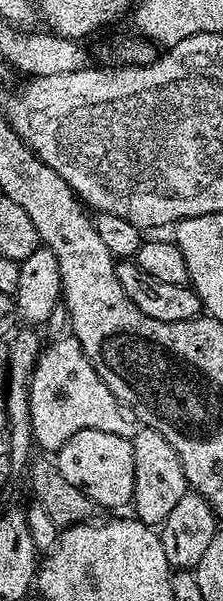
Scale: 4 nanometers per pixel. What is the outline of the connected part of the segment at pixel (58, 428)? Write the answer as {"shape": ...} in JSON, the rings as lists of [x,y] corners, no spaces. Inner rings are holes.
{"shape":[[[71,336],[60,338],[57,342],[50,343],[49,346],[47,343],[41,349],[29,384],[29,402],[32,441],[37,447],[40,445],[42,449],[49,450],[49,452],[61,450],[66,440],[70,440],[70,436],[83,430],[114,432],[114,436],[122,436],[131,440],[142,428],[139,416],[125,402],[119,402],[114,392],[110,392],[110,388],[106,388],[102,376],[98,376],[94,364],[80,347],[79,340]]]}

